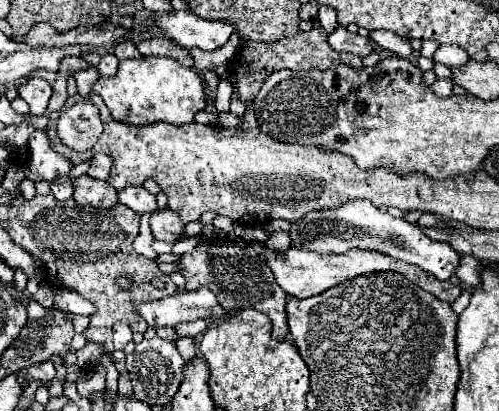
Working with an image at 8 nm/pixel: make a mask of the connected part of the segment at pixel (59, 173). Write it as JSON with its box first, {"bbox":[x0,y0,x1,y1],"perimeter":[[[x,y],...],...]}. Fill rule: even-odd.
{"bbox":[24,130,74,182],"perimeter":[[[34,130],[28,140],[28,158],[24,162],[24,174],[26,178],[40,182],[54,182],[58,178],[68,178],[74,164],[52,150],[52,142],[46,134],[46,130]]]}

